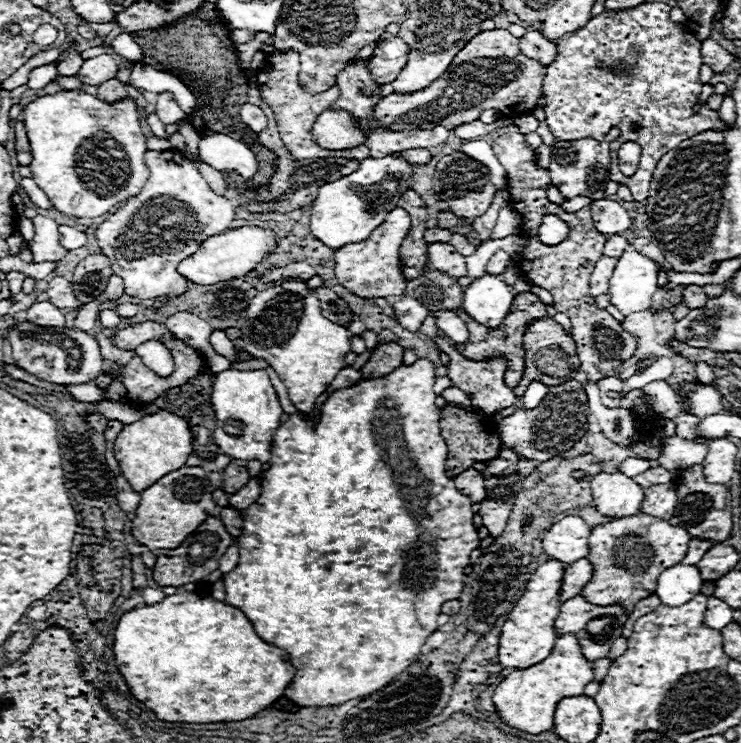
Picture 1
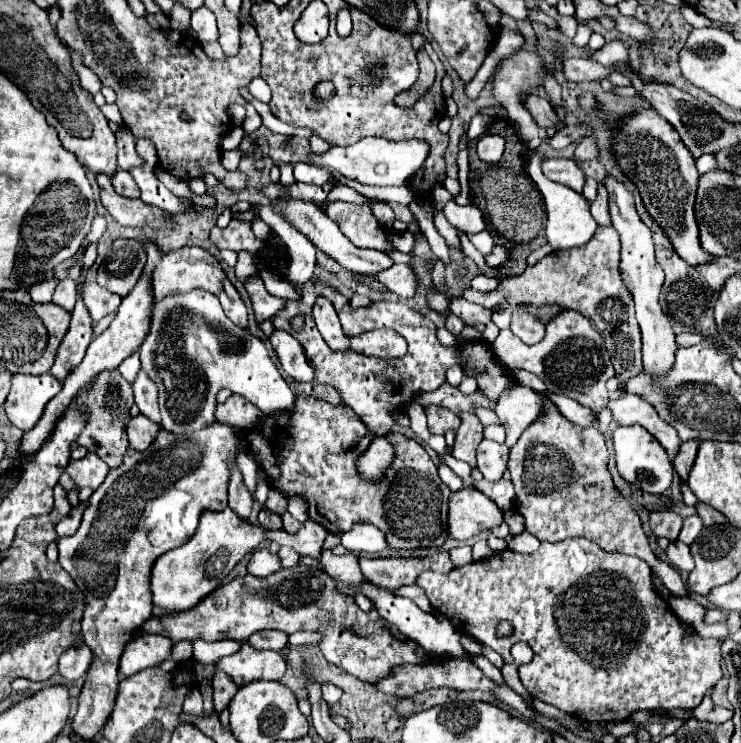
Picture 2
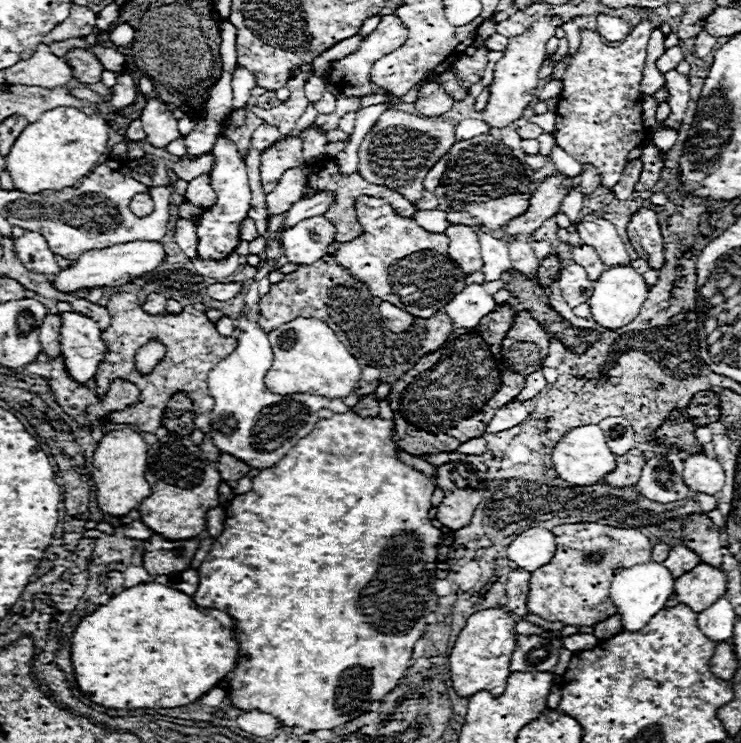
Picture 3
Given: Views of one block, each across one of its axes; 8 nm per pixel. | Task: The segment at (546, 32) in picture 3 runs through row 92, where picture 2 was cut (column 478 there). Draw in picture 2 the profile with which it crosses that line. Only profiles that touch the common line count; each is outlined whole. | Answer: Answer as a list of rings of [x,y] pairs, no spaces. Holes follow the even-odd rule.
[[[462,488],[452,492],[448,504],[448,536],[470,540],[478,532],[492,530],[502,522],[502,510],[480,490]]]

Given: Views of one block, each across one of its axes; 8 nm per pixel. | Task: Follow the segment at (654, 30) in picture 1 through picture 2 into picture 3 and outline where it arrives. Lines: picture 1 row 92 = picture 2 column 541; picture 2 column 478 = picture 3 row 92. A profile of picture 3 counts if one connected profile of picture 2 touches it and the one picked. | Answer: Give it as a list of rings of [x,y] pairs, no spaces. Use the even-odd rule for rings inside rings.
[[[648,18],[640,20],[634,30],[618,44],[606,44],[594,30],[580,32],[580,48],[564,76],[564,88],[558,96],[556,144],[580,164],[592,164],[600,172],[600,182],[614,188],[626,166],[626,156],[632,148],[646,142],[650,130],[642,120],[642,70],[646,62],[646,44],[654,26]]]

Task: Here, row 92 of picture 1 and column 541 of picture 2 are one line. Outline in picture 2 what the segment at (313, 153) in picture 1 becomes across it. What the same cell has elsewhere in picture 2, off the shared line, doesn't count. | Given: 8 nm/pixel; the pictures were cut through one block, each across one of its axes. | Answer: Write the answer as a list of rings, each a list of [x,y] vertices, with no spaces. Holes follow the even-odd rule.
[[[600,226],[596,228],[592,240],[584,244],[584,248],[568,248],[560,252],[550,252],[536,266],[526,268],[520,276],[498,282],[496,290],[482,294],[480,290],[466,288],[462,292],[462,298],[472,304],[480,304],[484,308],[492,308],[502,302],[508,302],[514,310],[510,330],[526,344],[538,344],[540,338],[544,336],[542,334],[544,326],[540,324],[538,316],[522,310],[524,306],[532,306],[540,310],[542,306],[558,304],[560,308],[578,310],[602,334],[618,378],[628,380],[640,374],[642,370],[642,354],[640,354],[642,336],[634,318],[632,294],[628,292],[628,288],[624,288],[624,282],[620,280],[618,264],[620,264],[620,240],[616,236],[616,230],[612,226],[608,228]]]

